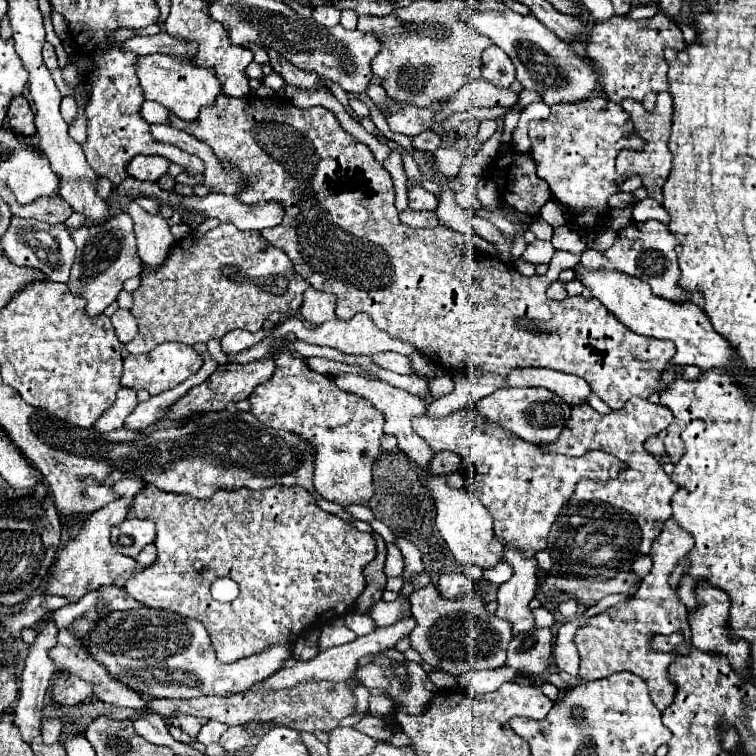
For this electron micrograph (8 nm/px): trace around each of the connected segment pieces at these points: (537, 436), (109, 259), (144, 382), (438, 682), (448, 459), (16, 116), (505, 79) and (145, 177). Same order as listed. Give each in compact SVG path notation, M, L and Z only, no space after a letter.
M542 387L498 389L492 395L480 399L476 409L492 423L496 423L504 429L510 429L516 437L522 437L524 441L530 441L530 443L556 441L558 433L562 433L562 429L566 427L568 417L570 417L570 405L564 403L556 393L542 389Z
M120 211L118 215L108 217L100 225L86 225L74 229L70 237L76 243L76 259L68 287L72 287L74 293L86 297L86 311L90 315L100 315L118 297L122 283L130 277L138 277L142 271L134 237L134 221L128 211Z
M162 343L146 355L128 355L124 359L122 387L130 387L136 391L146 389L150 395L160 395L162 391L168 391L194 375L202 367L202 363L204 359L194 351L194 347L182 343Z
M430 671L428 673L428 679L438 687L438 689L452 689L456 685L456 679L450 677L448 673L442 673L442 671Z
M442 451L442 453L436 453L432 463L430 463L430 473L434 475L450 475L454 471L458 471L458 465L460 465L460 457L450 453L450 451Z
M16 97L12 103L10 103L10 109L8 109L8 121L14 129L14 133L20 133L20 135L34 135L36 129L34 129L34 113L30 109L30 103L26 97Z
M490 45L482 53L482 79L496 85L498 89L508 89L516 79L516 69L510 57L496 45Z
M136 157L128 165L128 173L140 181L150 181L156 183L160 177L168 173L170 161L164 157Z

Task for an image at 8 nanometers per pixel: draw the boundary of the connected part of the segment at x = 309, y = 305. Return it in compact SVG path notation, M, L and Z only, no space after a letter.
M314 287L306 289L304 293L304 301L300 307L302 317L312 323L312 325L322 325L324 321L332 321L336 319L336 297L324 291L318 291Z

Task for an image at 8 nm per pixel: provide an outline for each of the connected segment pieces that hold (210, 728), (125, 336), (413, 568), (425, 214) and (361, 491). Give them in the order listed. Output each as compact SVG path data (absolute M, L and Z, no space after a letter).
M208 721L202 729L200 729L200 733L198 733L198 741L202 743L202 745L210 745L210 743L216 743L218 739L220 739L220 735L226 731L228 727L226 725L222 725L222 723L216 723L216 721Z
M118 309L114 315L112 315L112 325L116 329L116 337L120 343L128 343L134 339L134 335L138 333L138 325L136 325L136 319L134 315L128 311L128 309Z
M398 537L398 549L402 551L404 555L404 563L406 563L406 571L404 571L404 579L408 581L414 573L420 573L424 569L422 565L422 553L406 539L400 539Z
M414 209L400 211L400 221L410 227L436 227L438 225L438 217L432 211L414 211Z
M282 351L276 355L276 371L274 377L266 385L258 385L250 395L252 413L272 429L288 429L298 433L302 439L310 441L316 453L316 471L314 471L314 487L316 491L332 503L338 505L368 505L374 495L372 483L372 463L380 457L380 437L384 435L384 417L362 397L354 393L346 393L334 385L326 375L312 371L302 359L294 357L290 351Z

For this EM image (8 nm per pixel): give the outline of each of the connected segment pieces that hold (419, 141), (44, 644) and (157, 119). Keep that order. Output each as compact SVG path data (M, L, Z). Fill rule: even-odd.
M428 129L428 131L424 131L424 133L416 135L416 137L412 137L412 147L420 149L420 151L430 151L432 153L440 145L442 145L442 137L436 131L432 131L432 129Z
M50 613L42 619L42 629L38 631L38 637L36 641L30 645L28 649L28 657L24 661L24 673L22 673L22 679L20 679L20 687L22 687L22 693L20 693L20 699L14 706L14 723L20 729L20 735L26 743L42 743L42 731L41 710L44 706L44 697L46 697L46 691L50 687L50 681L52 681L52 675L56 673L56 667L52 663L52 659L48 657L48 649L56 643L56 625L52 621L48 621Z
M144 101L142 105L142 117L148 123L158 123L158 125L170 125L170 111L164 105L152 103L152 101Z

